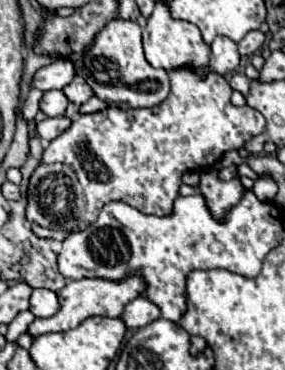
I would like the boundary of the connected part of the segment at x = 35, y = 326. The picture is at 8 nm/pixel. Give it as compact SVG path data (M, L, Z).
M127 276L123 280L103 280L103 278L71 280L59 292L59 304L61 304L59 312L51 318L37 318L29 326L29 334L39 336L39 334L47 334L47 332L65 332L65 330L71 330L71 328L79 326L89 316L117 318L117 316L121 316L125 304L129 304L131 300L141 296L145 292L145 288L147 288L147 284L145 284L143 276Z

